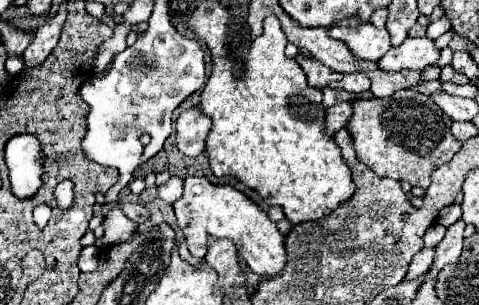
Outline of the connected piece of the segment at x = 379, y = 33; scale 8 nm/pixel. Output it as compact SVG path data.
M357 18L339 20L337 26L329 26L329 36L347 44L347 48L363 60L377 60L391 48L389 32L385 28L375 28L371 22L359 22Z

